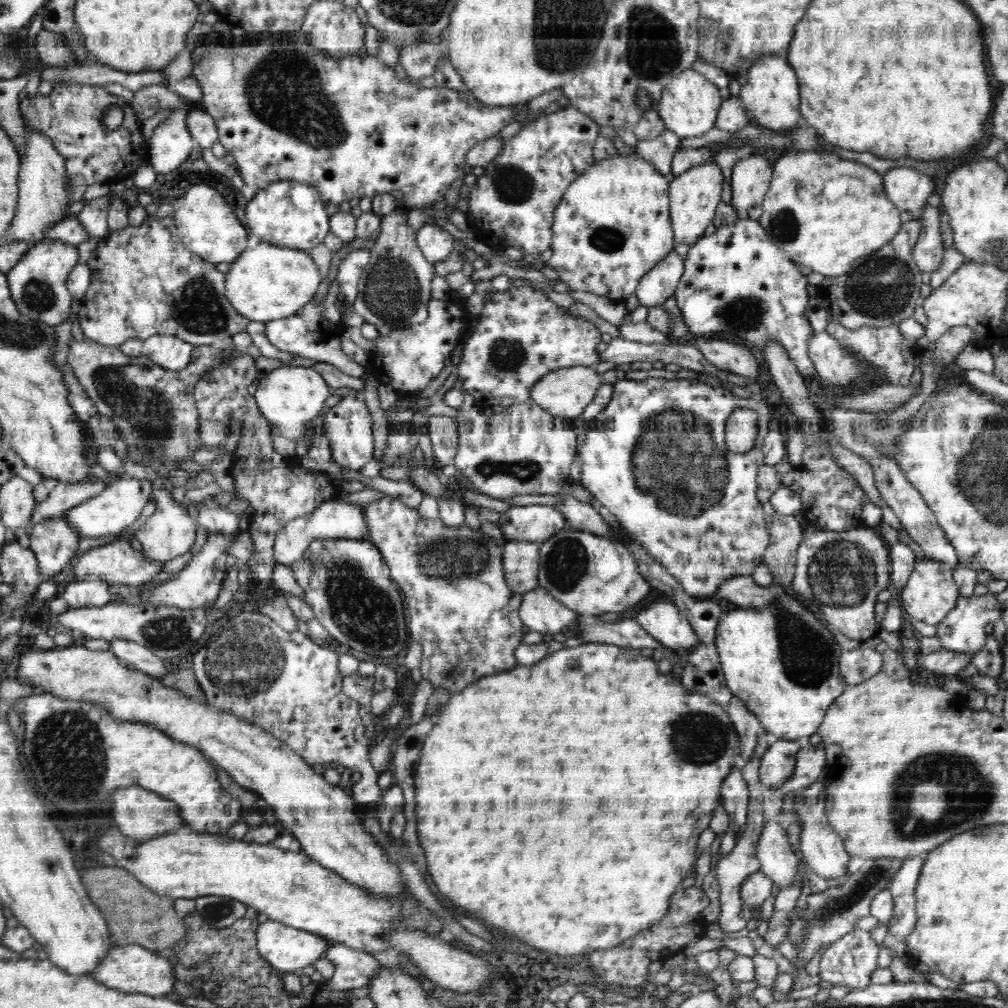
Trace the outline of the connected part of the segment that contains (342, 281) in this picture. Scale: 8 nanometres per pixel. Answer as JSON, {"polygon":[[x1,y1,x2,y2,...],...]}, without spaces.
{"polygon":[[353,249,340,261,337,280,345,297,344,302,353,305,358,294,358,280,369,262,370,251,364,249]]}

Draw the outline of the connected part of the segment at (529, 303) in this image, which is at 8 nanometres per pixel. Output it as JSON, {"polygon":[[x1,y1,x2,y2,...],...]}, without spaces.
{"polygon":[[528,285,524,287,514,286,514,288,510,288,510,290,506,290,504,293,494,292,491,299,483,306,481,315,477,317,477,321,474,323,473,329,467,334,467,337,467,343,465,344,464,351,462,351,462,360,457,366,455,377,462,381,464,391,470,393,476,402,480,400,491,400,492,402,501,402,504,407,528,402,528,400,531,399,529,391,533,387,533,384,541,380,542,376,546,374,574,366,596,366,598,360,600,360,600,353,596,351,596,347,602,342,602,334,592,323,586,321,584,318,576,319,576,317,572,317,572,315,569,315,569,313,565,311,565,308,561,308,552,302,540,289,532,289,532,287]]}

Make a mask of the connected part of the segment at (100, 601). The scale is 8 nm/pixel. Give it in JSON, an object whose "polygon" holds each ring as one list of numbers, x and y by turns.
{"polygon":[[98,579,72,580,60,594,70,608,101,607,111,602,109,583]]}

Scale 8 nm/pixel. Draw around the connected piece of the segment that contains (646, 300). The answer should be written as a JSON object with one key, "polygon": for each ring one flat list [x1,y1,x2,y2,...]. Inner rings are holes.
{"polygon":[[670,251,640,279,635,290,639,304,649,308,675,296,684,269,685,260,676,251]]}

